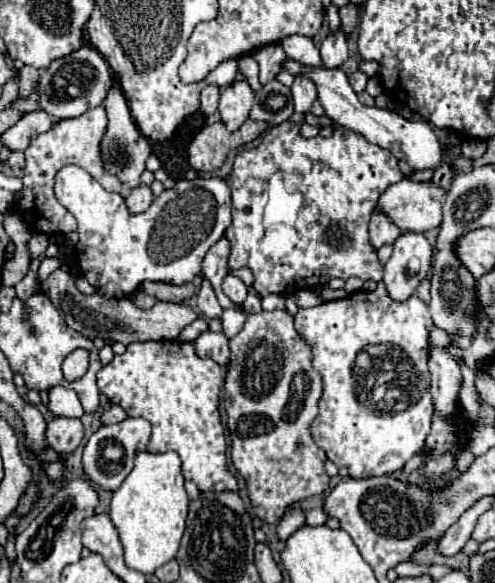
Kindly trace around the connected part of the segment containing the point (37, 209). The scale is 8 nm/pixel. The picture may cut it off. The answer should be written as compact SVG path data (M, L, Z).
M102 106L86 110L84 114L76 116L76 118L64 118L60 122L56 122L52 126L52 130L38 134L30 144L28 150L24 150L26 156L26 174L24 174L24 188L22 188L22 198L18 200L18 210L22 214L22 218L30 224L30 228L34 232L44 232L44 234L54 234L54 232L62 232L62 234L70 234L76 230L76 218L62 208L62 204L56 200L54 196L54 176L60 168L68 166L68 164L78 164L80 168L88 170L90 176L94 176L96 182L102 184L104 190L108 192L122 192L122 182L104 172L102 166L102 158L100 158L100 140L106 132L106 112Z

